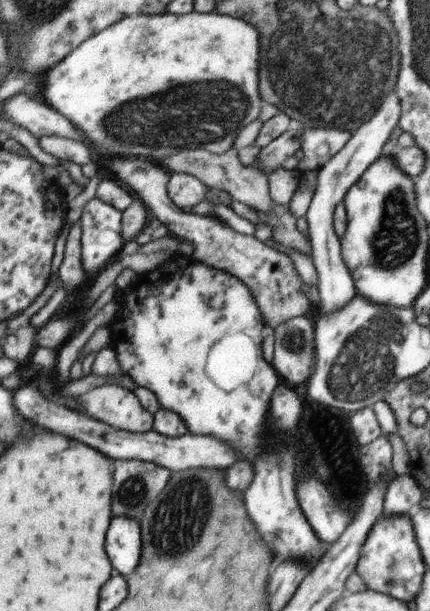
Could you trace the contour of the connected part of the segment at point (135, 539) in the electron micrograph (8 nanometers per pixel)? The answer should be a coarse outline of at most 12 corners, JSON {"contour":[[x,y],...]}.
{"contour":[[118,517],[108,535],[108,553],[120,575],[140,561],[138,523]]}

